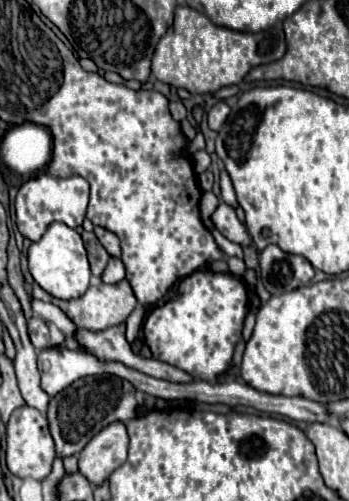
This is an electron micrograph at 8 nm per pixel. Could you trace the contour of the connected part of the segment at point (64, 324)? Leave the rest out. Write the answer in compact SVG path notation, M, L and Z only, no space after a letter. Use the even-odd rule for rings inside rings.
M31 300L31 308L33 308L33 314L37 314L39 318L47 320L49 324L55 324L65 336L73 336L73 332L77 330L77 326L55 306L55 304L49 304L49 302L41 302L41 300Z

